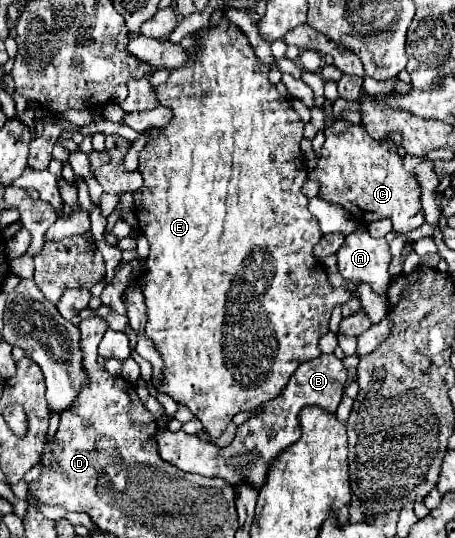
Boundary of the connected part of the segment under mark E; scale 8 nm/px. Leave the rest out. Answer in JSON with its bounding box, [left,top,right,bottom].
[134,16,344,440]

